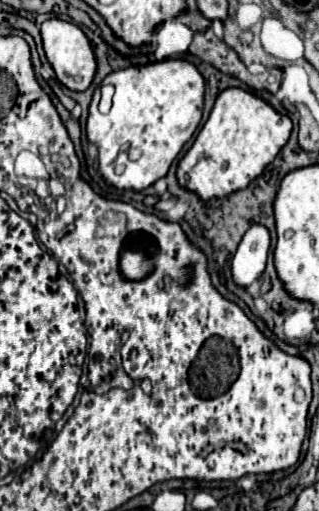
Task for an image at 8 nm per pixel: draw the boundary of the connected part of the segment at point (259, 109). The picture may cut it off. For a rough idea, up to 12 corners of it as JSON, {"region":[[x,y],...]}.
{"region":[[229,87],[179,161],[201,199],[243,189],[291,119]]}

